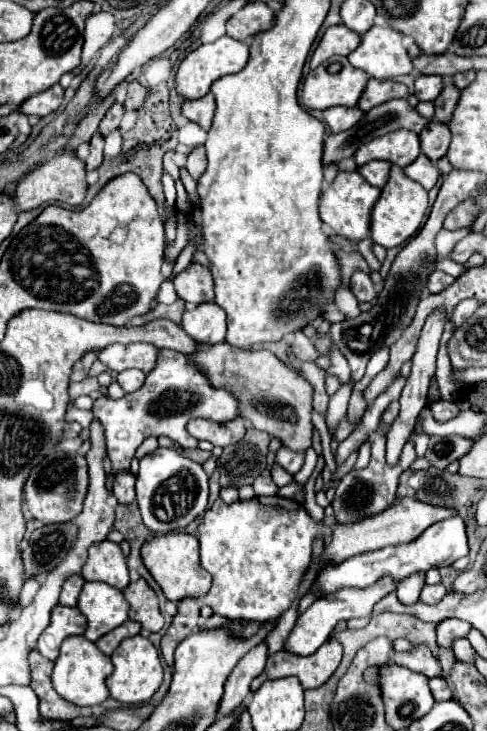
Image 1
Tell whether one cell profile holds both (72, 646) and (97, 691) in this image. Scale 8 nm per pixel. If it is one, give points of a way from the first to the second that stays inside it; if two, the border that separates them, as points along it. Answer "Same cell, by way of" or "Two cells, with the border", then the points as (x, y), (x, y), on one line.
Same cell, by way of (92, 683)

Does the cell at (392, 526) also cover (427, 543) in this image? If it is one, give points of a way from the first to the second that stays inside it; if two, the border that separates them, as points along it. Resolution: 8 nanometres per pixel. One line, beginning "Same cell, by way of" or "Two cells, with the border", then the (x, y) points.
Two cells, with the border (348, 558), (369, 551), (384, 549), (388, 546), (412, 543), (419, 535), (425, 532), (427, 527), (444, 521), (449, 517), (454, 517), (456, 514)

